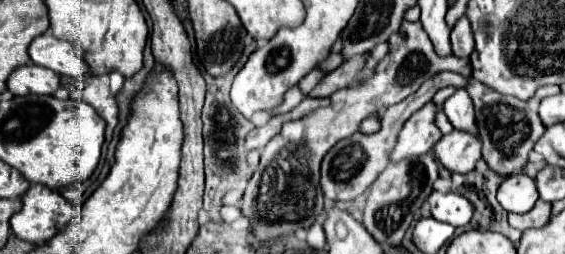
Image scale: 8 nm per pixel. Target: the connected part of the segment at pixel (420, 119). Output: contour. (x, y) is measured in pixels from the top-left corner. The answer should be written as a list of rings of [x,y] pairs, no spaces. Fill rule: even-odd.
[[[429,101],[405,121],[399,133],[399,141],[391,151],[391,161],[401,161],[403,157],[411,157],[411,155],[423,155],[433,149],[433,145],[443,135],[435,125],[437,111],[439,107],[433,101]]]

